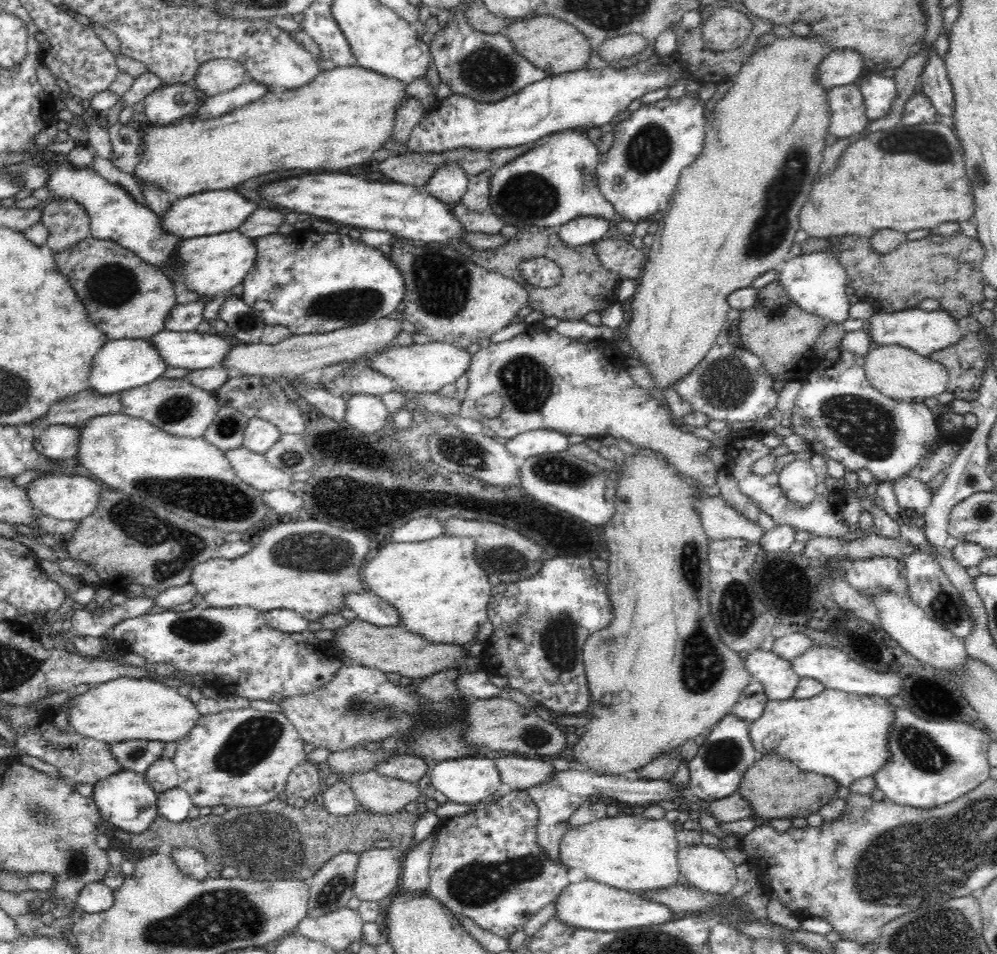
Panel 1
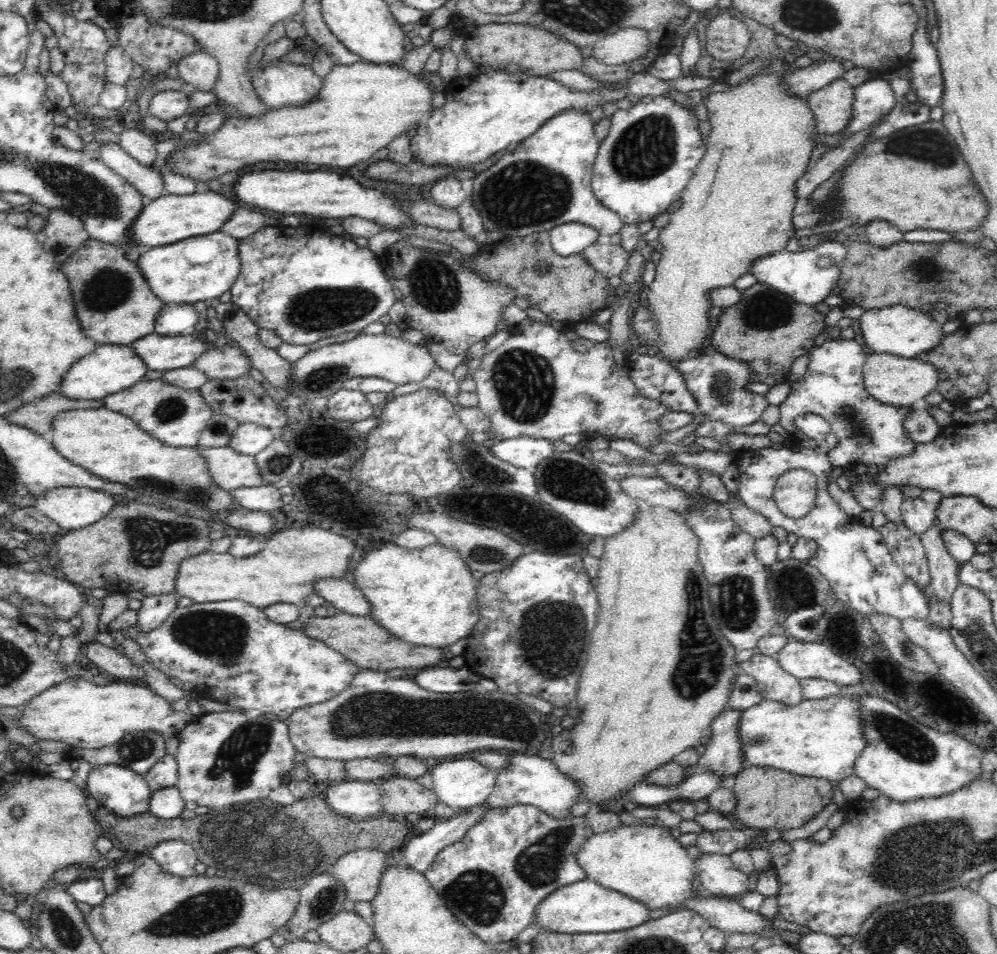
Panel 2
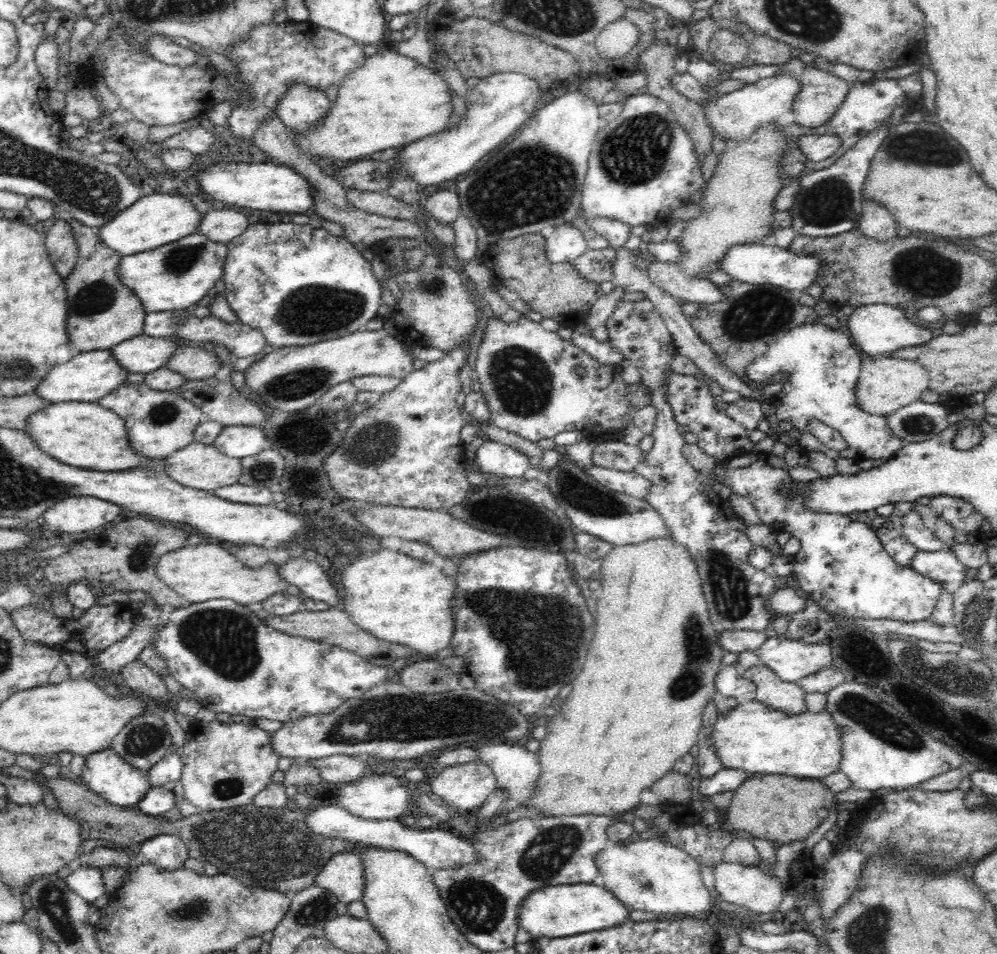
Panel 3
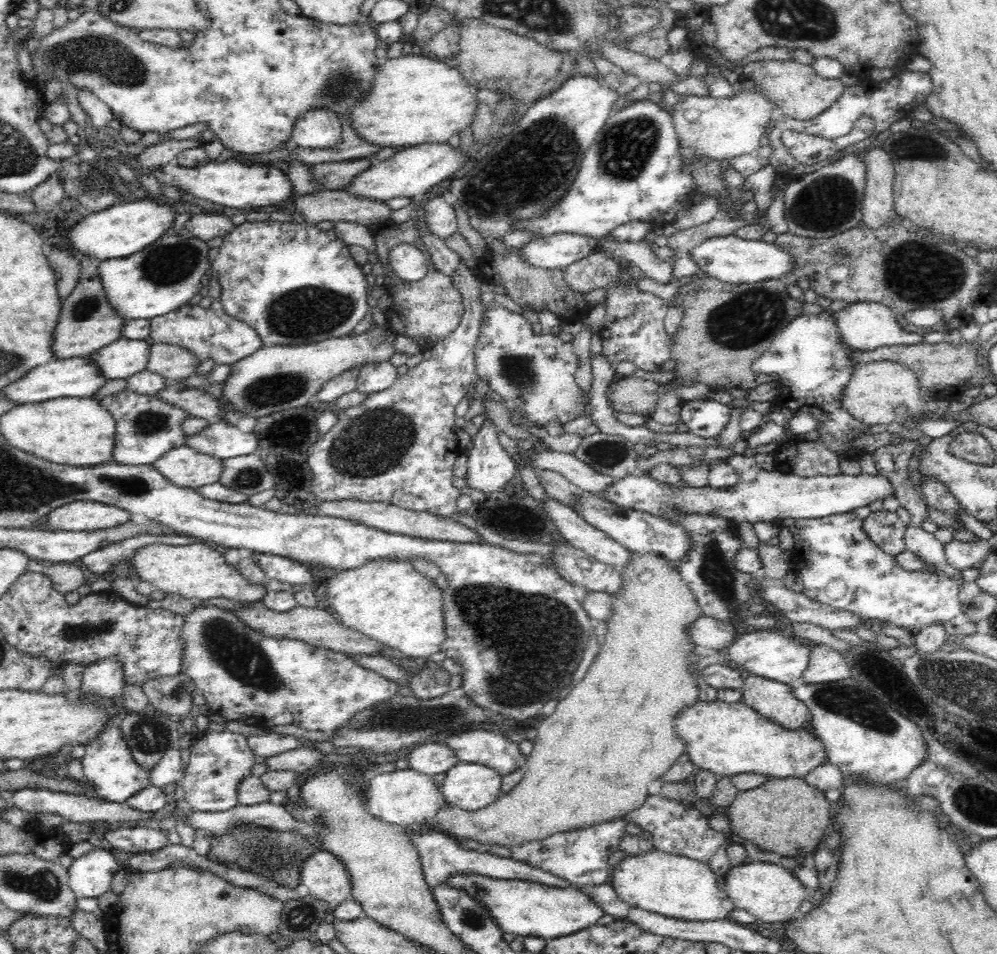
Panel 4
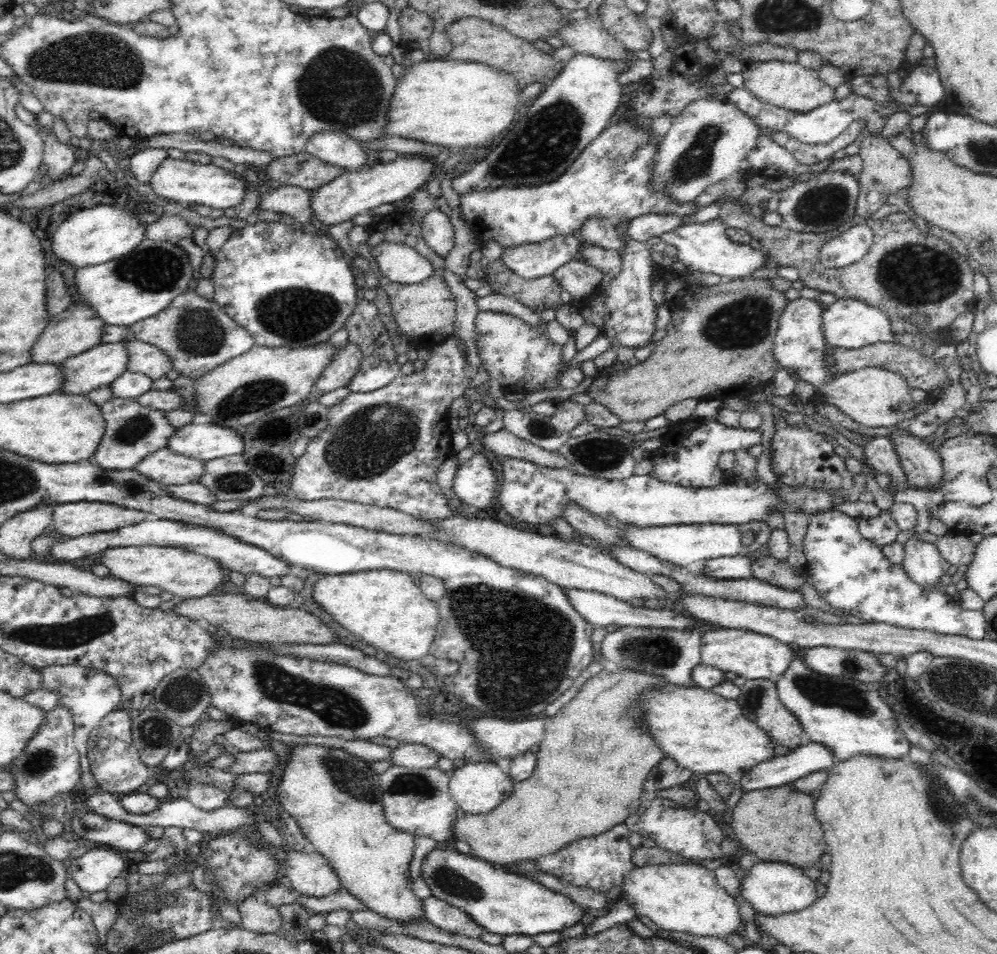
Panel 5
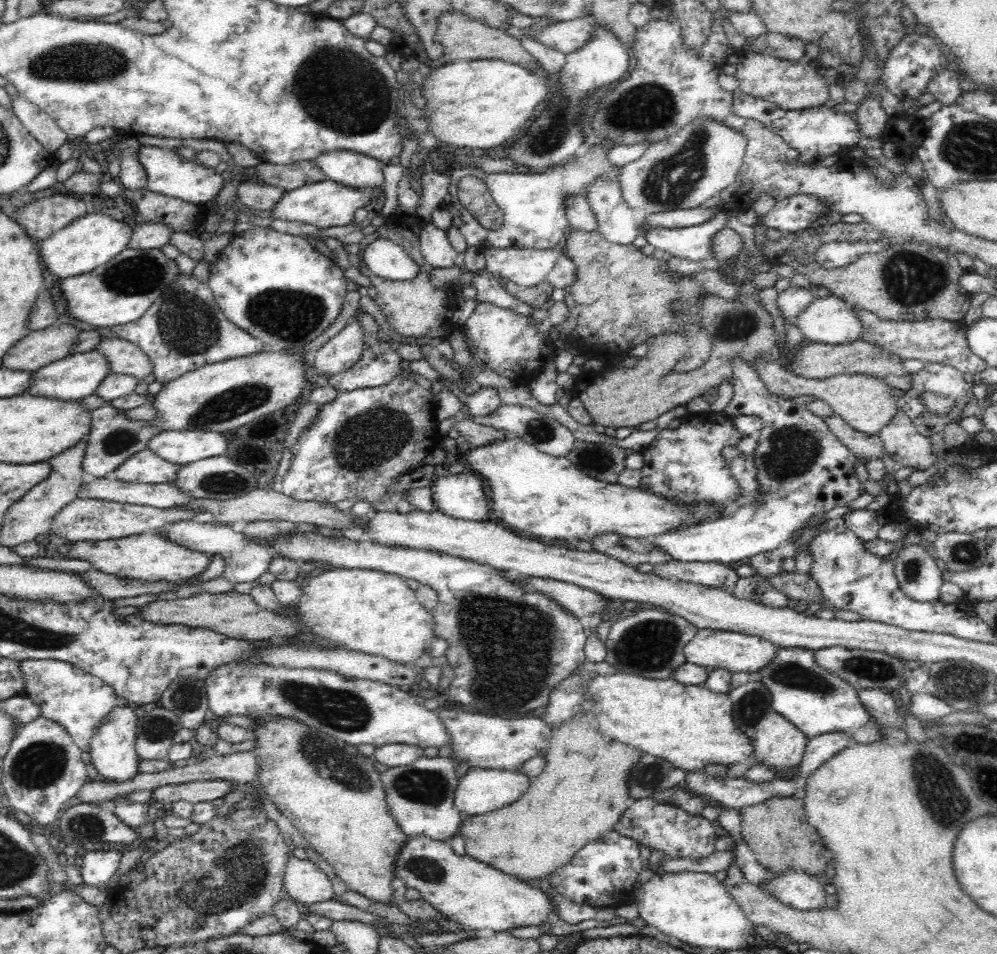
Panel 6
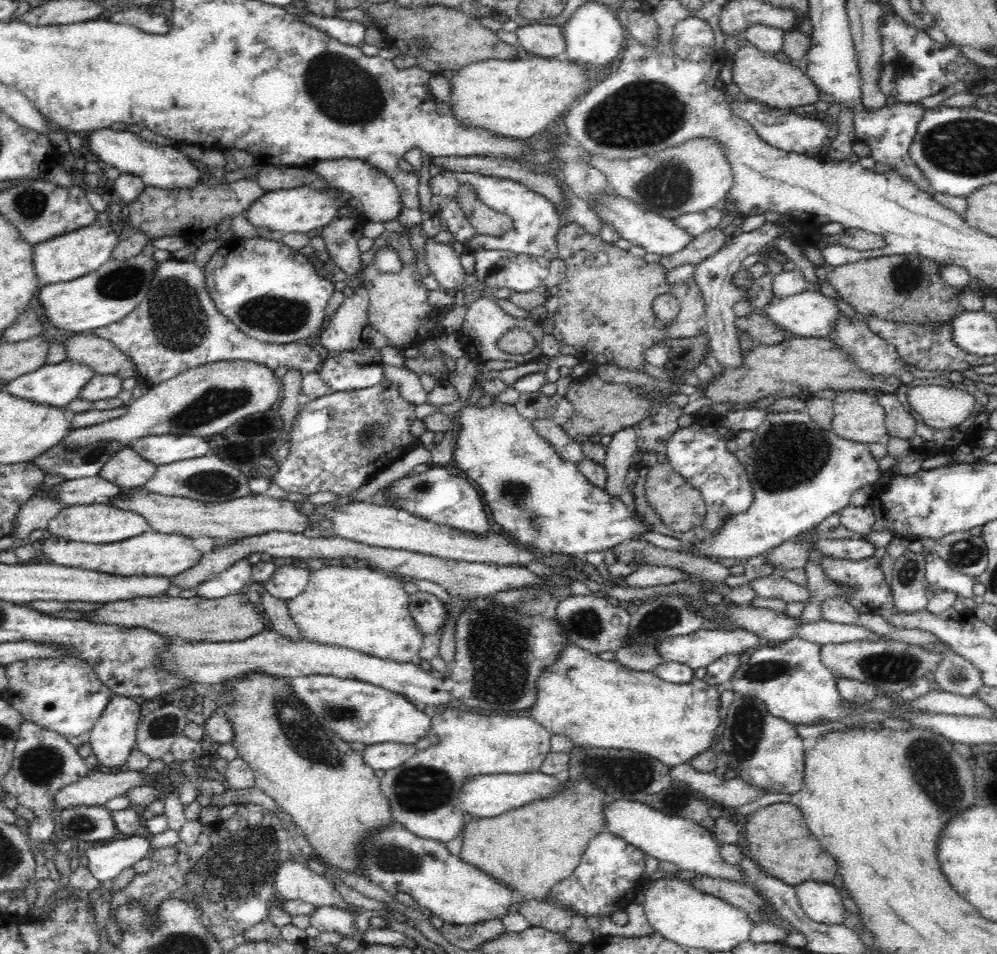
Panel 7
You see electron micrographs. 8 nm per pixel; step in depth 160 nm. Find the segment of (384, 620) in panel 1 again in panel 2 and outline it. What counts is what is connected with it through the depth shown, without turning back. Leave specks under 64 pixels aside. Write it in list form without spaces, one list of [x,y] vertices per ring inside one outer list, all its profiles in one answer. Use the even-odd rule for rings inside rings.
[[[322,578],[314,582],[314,593],[330,602],[342,613],[358,616],[370,616],[371,606],[366,596],[360,591],[351,579]]]

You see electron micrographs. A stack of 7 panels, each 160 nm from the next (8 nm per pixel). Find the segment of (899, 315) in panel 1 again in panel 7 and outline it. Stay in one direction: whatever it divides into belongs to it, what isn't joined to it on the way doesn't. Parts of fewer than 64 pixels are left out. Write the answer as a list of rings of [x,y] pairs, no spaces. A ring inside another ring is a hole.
[[[809,286],[804,292],[786,298],[775,294],[760,312],[768,315],[778,326],[785,329],[789,336],[826,339],[835,327],[840,309],[834,298],[822,294],[814,286]]]

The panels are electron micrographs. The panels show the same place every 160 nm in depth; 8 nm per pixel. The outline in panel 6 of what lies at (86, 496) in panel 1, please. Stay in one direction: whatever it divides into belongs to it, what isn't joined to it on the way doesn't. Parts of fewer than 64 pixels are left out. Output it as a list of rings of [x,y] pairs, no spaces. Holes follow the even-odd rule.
[[[100,499],[72,500],[63,510],[60,510],[51,525],[50,534],[56,534],[60,538],[66,538],[70,542],[116,540],[132,535],[142,534],[146,531],[156,531],[162,525],[178,523],[186,520],[198,520],[198,522],[210,522],[210,514],[206,511],[194,511],[194,509],[168,508],[158,509],[152,506],[141,506],[108,502]]]

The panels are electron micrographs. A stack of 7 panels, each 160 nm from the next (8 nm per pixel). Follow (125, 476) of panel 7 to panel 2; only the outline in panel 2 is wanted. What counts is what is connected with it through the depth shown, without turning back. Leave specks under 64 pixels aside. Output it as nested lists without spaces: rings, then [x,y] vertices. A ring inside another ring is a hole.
[[[198,444],[196,449],[208,463],[208,473],[212,475],[212,485],[230,492],[240,488],[256,488],[256,486],[268,485],[268,483],[264,483],[264,479],[260,475],[260,468],[256,467],[256,458],[252,456],[236,453],[229,447],[205,448]]]

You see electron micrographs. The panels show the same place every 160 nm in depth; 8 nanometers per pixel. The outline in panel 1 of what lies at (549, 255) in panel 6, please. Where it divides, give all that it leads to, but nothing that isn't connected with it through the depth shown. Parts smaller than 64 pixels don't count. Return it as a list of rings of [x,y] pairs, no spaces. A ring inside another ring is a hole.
[[[580,216],[557,227],[560,239],[570,247],[597,243],[612,229],[613,223],[599,216]]]

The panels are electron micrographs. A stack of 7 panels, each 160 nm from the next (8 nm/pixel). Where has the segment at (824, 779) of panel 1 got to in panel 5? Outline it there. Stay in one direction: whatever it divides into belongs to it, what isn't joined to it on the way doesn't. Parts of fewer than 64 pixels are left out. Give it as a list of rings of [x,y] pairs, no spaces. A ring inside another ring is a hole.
[[[789,784],[746,792],[739,798],[733,809],[732,830],[734,830],[740,846],[753,852],[762,861],[786,862],[799,869],[804,869],[806,866],[819,864],[820,857],[826,852],[824,829],[816,818],[814,803],[814,798],[810,793],[800,792]]]

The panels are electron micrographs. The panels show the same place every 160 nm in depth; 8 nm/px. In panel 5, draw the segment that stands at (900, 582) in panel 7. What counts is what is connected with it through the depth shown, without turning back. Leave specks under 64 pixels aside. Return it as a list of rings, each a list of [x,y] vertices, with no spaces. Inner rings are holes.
[[[913,536],[903,544],[904,558],[901,567],[914,583],[928,591],[935,591],[941,576],[949,570],[937,546]]]

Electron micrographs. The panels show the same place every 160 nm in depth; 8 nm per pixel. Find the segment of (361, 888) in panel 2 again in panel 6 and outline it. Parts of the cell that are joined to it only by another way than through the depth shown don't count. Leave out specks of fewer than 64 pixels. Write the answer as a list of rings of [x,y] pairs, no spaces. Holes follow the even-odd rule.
[[[290,856],[283,876],[285,897],[300,904],[314,904],[334,898],[332,881],[312,861]]]

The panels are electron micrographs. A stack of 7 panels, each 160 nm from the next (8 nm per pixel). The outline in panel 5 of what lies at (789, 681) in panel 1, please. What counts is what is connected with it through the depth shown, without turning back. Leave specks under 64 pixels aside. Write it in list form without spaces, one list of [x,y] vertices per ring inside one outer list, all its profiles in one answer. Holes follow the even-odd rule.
[[[764,679],[747,680],[742,686],[737,701],[743,710],[743,715],[750,718],[756,725],[775,742],[775,744],[787,746],[788,751],[796,750],[804,743],[805,731],[795,717],[781,702],[777,695],[776,683]]]

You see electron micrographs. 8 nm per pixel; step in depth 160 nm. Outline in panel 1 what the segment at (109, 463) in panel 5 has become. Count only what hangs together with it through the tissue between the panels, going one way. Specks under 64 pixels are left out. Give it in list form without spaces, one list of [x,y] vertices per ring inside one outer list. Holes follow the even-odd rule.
[[[163,376],[147,385],[119,392],[119,400],[122,403],[120,413],[147,420],[168,434],[187,435],[188,438],[203,436],[219,409],[213,391],[204,390],[185,378],[168,379]]]

